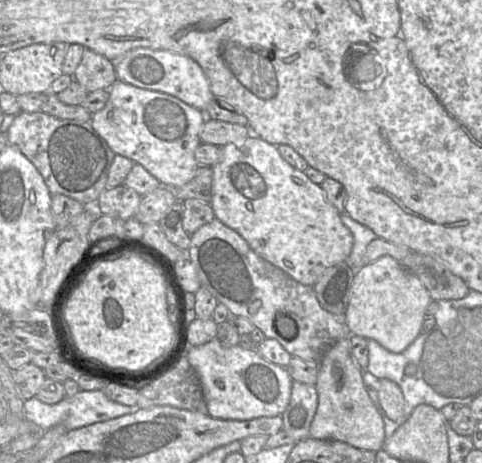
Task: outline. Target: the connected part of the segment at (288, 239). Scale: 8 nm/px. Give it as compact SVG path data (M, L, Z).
M253 134L240 143L226 144L221 147L219 161L212 171L210 204L215 218L240 234L265 261L296 281L314 286L328 268L346 261L350 255L354 238L342 223L340 213L328 202L322 187L288 163L274 144Z

